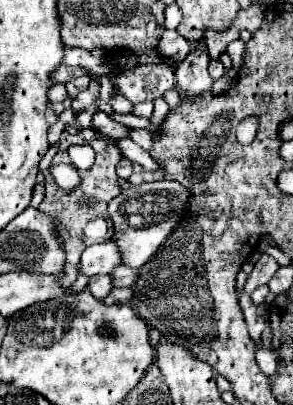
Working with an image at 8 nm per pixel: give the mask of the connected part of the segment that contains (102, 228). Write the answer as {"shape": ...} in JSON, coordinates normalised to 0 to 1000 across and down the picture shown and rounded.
{"shape":[[[317,343],[311,358],[317,358],[331,388],[304,422],[276,422],[276,437],[283,437],[276,462],[249,481],[215,481],[215,472],[181,447],[160,447],[154,491],[133,506],[133,516],[147,526],[188,536],[188,546],[201,546],[201,556],[208,556],[201,595],[215,595],[215,610],[229,625],[229,649],[222,649],[222,684],[201,684],[201,694],[215,694],[215,704],[229,704],[229,714],[270,679],[263,654],[270,654],[270,635],[290,620],[290,610],[304,610],[317,600],[352,600],[352,595],[379,590],[379,575],[386,575],[386,556],[379,556],[379,546],[365,536],[365,516],[358,516],[358,481],[365,481],[365,457],[399,452],[392,412],[413,398],[413,378],[386,358],[365,358],[352,343]]]}

